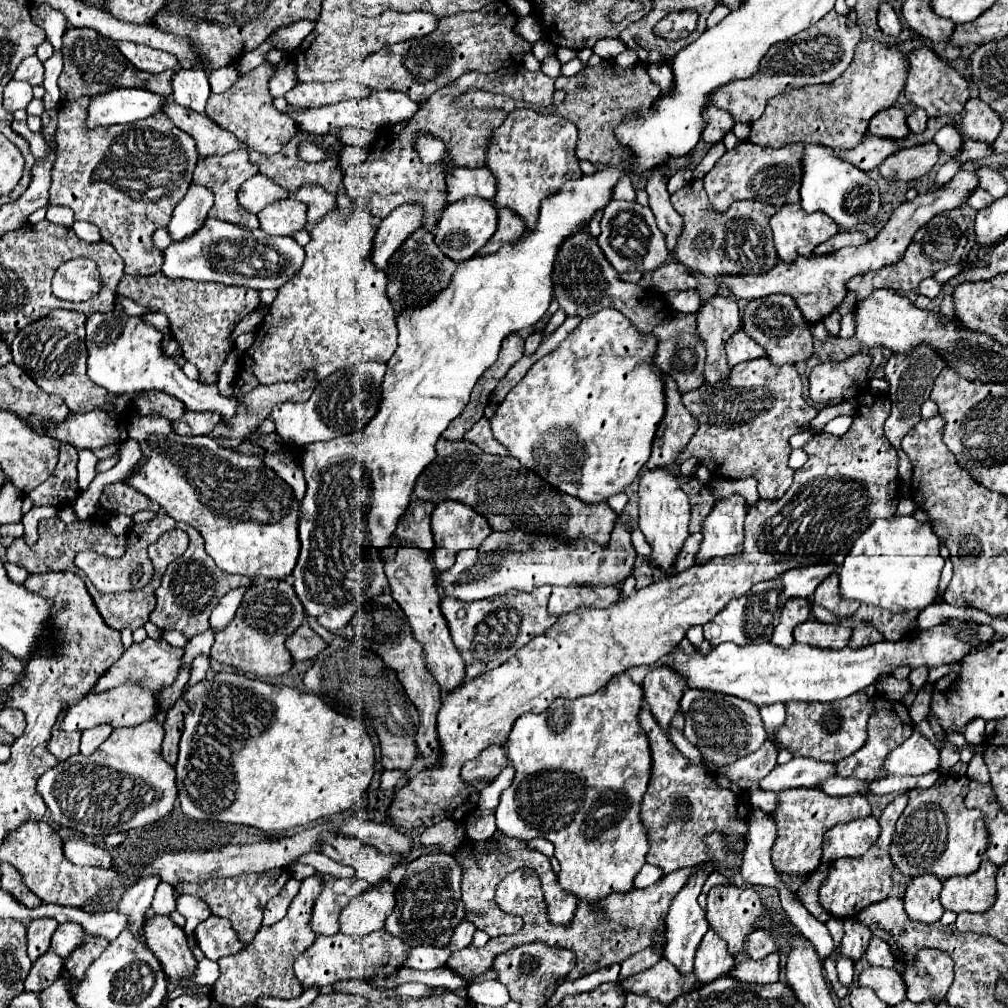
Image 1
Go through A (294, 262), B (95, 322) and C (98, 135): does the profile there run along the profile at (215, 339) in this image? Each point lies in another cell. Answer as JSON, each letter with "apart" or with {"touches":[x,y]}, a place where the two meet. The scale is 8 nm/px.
{"A":{"touches":[207,281]},"B":{"touches":[208,383]},"C":{"touches":[143,276]}}

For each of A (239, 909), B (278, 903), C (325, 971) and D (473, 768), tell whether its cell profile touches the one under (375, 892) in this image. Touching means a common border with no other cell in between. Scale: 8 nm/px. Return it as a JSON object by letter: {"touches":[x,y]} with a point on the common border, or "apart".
{"A":"apart","B":"apart","C":{"touches":[360,935]},"D":"apart"}

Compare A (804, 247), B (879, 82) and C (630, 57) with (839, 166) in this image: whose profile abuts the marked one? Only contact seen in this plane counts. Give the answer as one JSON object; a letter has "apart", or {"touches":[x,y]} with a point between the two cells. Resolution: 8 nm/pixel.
{"A":{"touches":[821,213]},"B":{"touches":[820,144]},"C":"apart"}

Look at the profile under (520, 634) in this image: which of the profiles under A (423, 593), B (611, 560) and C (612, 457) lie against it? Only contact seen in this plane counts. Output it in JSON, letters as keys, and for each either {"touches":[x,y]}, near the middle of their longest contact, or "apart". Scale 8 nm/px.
{"A":{"touches":[452,639]},"B":{"touches":[497,594]},"C":"apart"}

